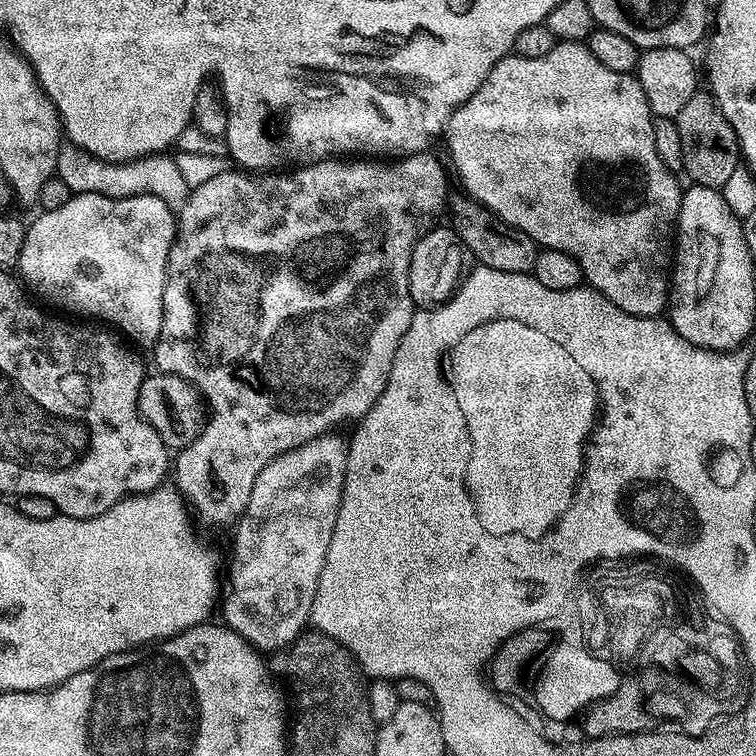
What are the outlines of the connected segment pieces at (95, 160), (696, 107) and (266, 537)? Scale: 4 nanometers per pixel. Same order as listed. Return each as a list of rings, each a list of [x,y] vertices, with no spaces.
[[[71,142],[61,145],[56,159],[57,177],[75,195],[98,193],[106,197],[152,196],[160,198],[169,209],[178,212],[188,201],[188,183],[179,173],[175,157],[165,153],[151,153],[134,160],[111,162],[89,154]]]
[[[698,90],[682,110],[674,117],[678,126],[678,134],[682,137],[682,162],[683,171],[693,185],[701,184],[707,188],[722,190],[726,182],[733,176],[734,170],[742,166],[740,155],[740,143],[718,102],[712,96],[711,91]]]
[[[335,431],[325,432],[323,435],[315,436],[312,440],[307,440],[302,446],[291,448],[288,452],[276,456],[270,463],[264,467],[254,478],[254,486],[250,490],[250,502],[246,502],[244,513],[235,521],[236,537],[232,540],[232,561],[228,564],[228,580],[232,583],[232,593],[228,597],[223,597],[222,608],[224,604],[223,623],[236,631],[242,639],[247,640],[253,648],[265,650],[264,648],[287,649],[297,636],[305,631],[304,623],[309,623],[312,616],[312,602],[316,597],[318,588],[318,578],[324,569],[324,563],[328,560],[328,546],[330,538],[334,534],[334,526],[338,518],[340,509],[340,498],[344,489],[344,479],[348,469],[348,440],[345,437],[335,436]]]

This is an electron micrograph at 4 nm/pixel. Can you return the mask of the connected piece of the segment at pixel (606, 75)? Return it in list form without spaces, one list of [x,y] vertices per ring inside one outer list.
[[[557,42],[554,50],[550,50],[550,54],[542,54],[542,58],[522,58],[515,54],[504,56],[496,63],[494,70],[486,74],[482,86],[478,86],[478,90],[474,90],[474,94],[470,94],[470,98],[466,98],[454,114],[450,114],[442,136],[448,139],[448,152],[471,197],[510,226],[522,230],[541,249],[562,250],[562,254],[570,254],[570,258],[578,262],[584,280],[597,292],[610,298],[618,310],[626,310],[626,314],[635,316],[659,317],[667,309],[670,295],[670,269],[674,264],[674,233],[676,221],[680,218],[682,184],[676,181],[677,173],[671,172],[662,158],[658,158],[658,149],[654,146],[653,119],[646,94],[642,94],[642,86],[633,73],[602,66],[602,62],[590,54],[587,43]]]

